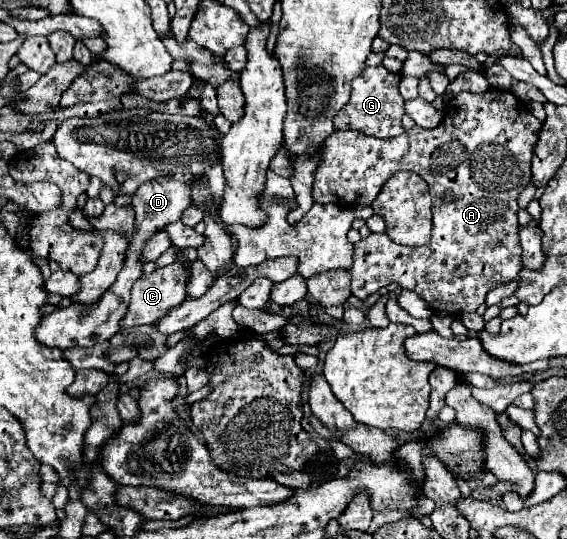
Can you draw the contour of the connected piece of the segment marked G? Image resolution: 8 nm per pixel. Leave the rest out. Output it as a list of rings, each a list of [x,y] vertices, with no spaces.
[[[366,67],[354,81],[350,101],[344,105],[342,111],[334,117],[336,129],[346,131],[360,131],[370,137],[398,137],[404,133],[402,129],[402,115],[404,115],[404,99],[398,91],[400,75],[390,73],[386,67]]]

